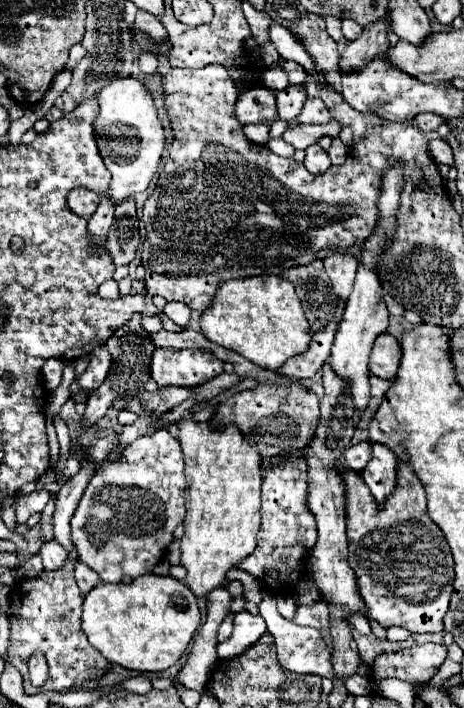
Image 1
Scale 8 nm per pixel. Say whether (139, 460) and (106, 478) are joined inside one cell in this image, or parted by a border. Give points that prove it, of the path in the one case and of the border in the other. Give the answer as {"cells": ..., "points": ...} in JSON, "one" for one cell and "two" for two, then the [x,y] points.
{"cells":"one","points":[[127,474]]}

